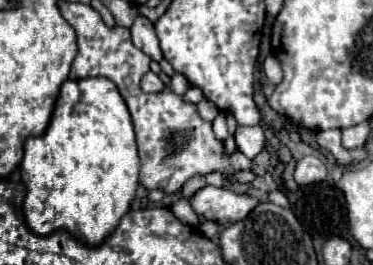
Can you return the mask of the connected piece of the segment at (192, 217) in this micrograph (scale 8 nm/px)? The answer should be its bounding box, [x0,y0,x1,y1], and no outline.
[171,199,199,227]

